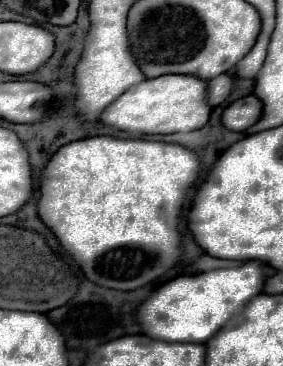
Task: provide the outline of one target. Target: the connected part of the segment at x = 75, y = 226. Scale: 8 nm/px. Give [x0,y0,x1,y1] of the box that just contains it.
[38,136,202,290]

